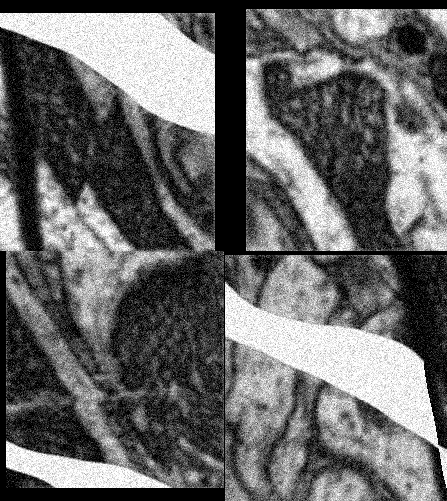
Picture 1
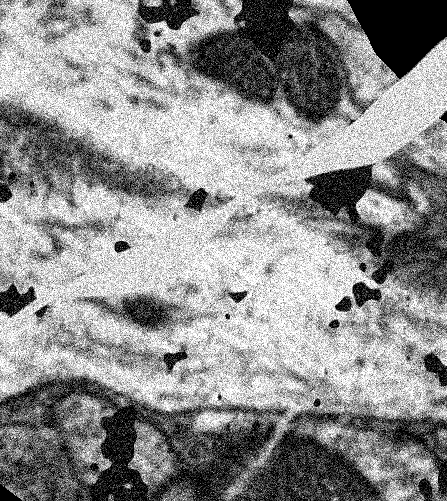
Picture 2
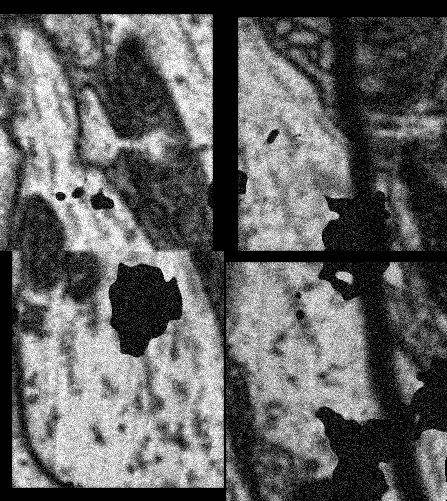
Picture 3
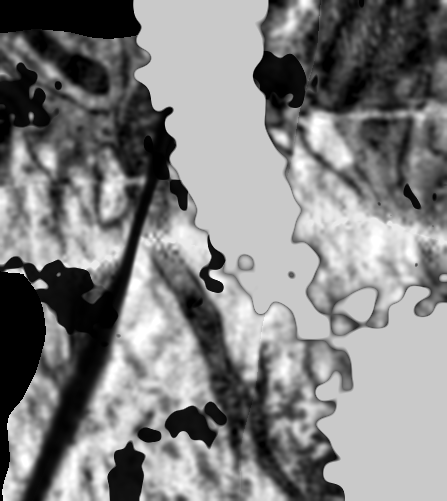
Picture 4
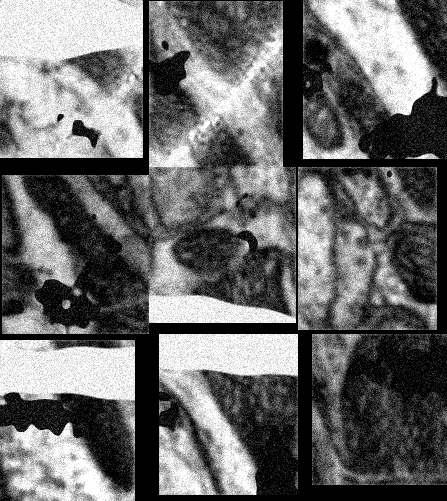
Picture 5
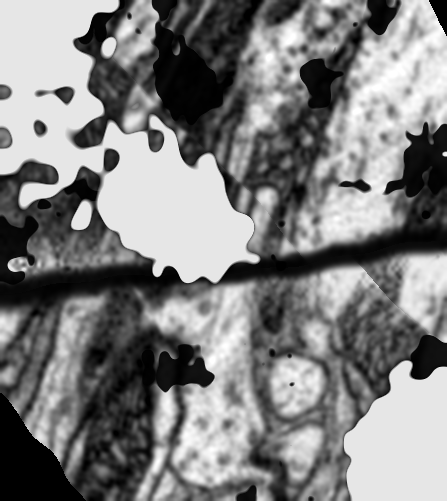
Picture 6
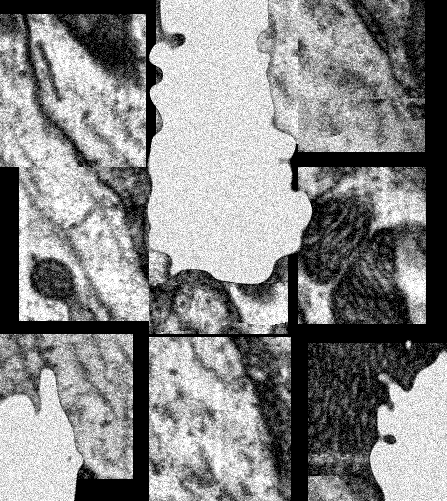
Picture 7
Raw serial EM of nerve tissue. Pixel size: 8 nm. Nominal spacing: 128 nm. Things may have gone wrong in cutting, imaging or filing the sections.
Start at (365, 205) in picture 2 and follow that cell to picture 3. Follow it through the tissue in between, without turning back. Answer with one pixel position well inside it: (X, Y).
(101, 143)

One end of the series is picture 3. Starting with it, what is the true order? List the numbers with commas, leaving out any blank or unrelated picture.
3, 4, 2, 7, 5, 1, 6

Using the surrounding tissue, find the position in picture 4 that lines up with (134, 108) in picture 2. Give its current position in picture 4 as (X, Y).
(160, 411)

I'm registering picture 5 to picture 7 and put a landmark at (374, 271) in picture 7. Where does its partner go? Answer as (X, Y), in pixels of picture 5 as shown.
(252, 292)

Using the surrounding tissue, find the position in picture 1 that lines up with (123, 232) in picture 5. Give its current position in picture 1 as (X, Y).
(39, 321)

